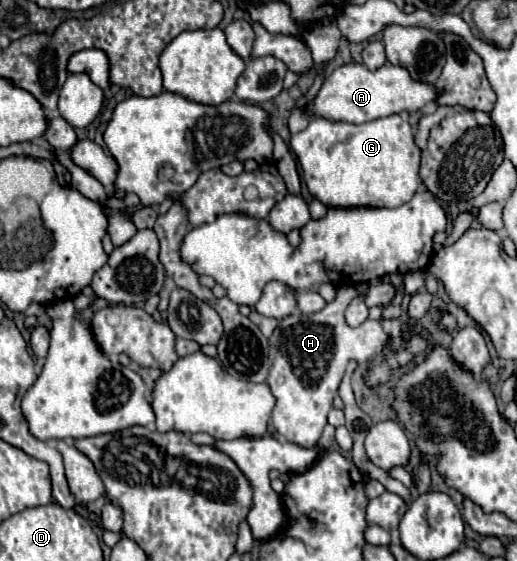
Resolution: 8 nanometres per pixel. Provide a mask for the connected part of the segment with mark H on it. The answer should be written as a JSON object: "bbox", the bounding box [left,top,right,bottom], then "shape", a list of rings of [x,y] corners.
{"bbox":[266,287,388,447],"shape":[[[340,287],[336,291],[336,299],[322,311],[312,315],[292,313],[290,317],[282,319],[272,333],[272,367],[266,381],[276,397],[272,425],[288,443],[316,447],[326,425],[326,415],[332,409],[332,399],[346,373],[348,361],[356,359],[358,363],[364,363],[380,355],[388,345],[388,335],[384,333],[380,321],[368,319],[354,329],[344,321],[344,309],[354,299],[354,295],[354,287]]]}

